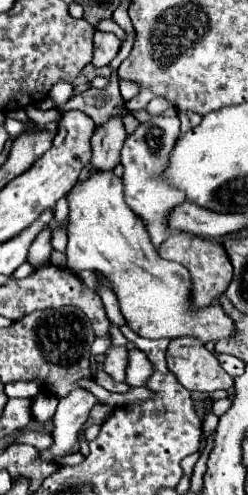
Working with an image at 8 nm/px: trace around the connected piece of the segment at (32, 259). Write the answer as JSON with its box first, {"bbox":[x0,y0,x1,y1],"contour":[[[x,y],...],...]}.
{"bbox":[28,228,52,268],"contour":[[[50,228],[42,230],[38,234],[38,238],[34,240],[32,248],[30,248],[30,254],[28,254],[28,262],[38,268],[42,264],[46,264],[50,260],[50,254],[52,254],[52,246],[50,246]]]}

